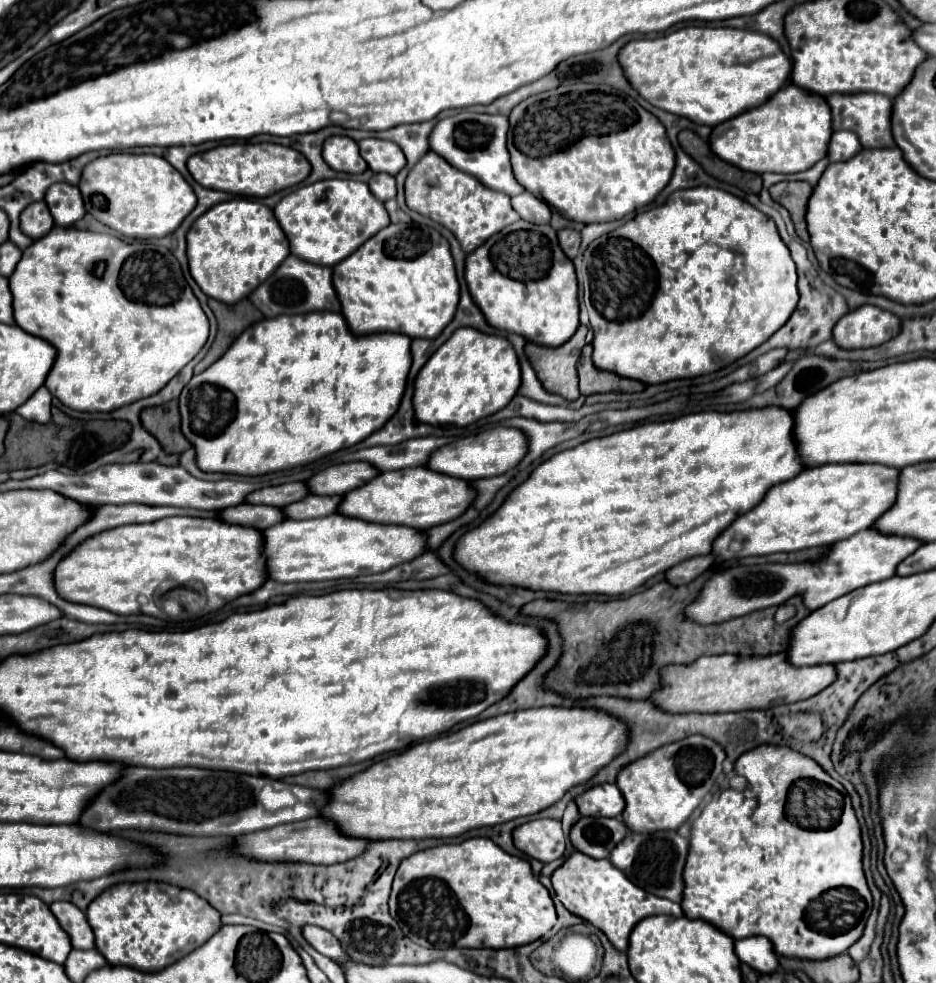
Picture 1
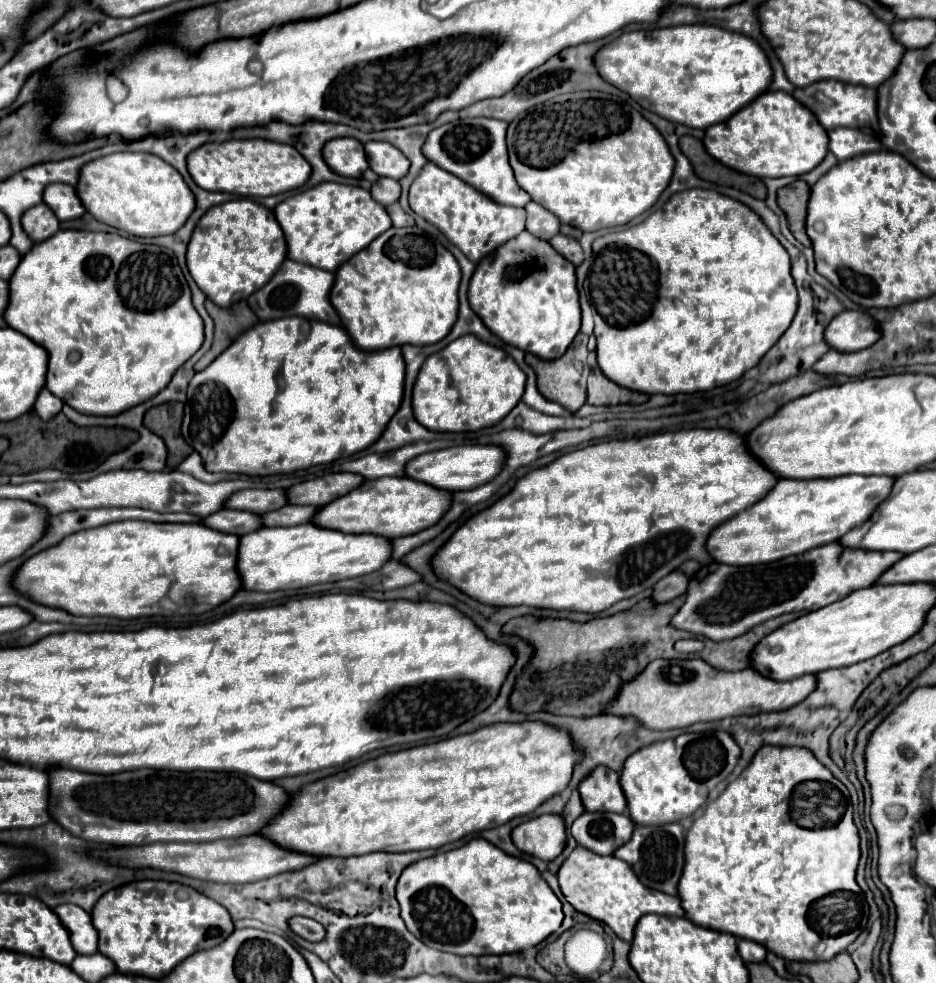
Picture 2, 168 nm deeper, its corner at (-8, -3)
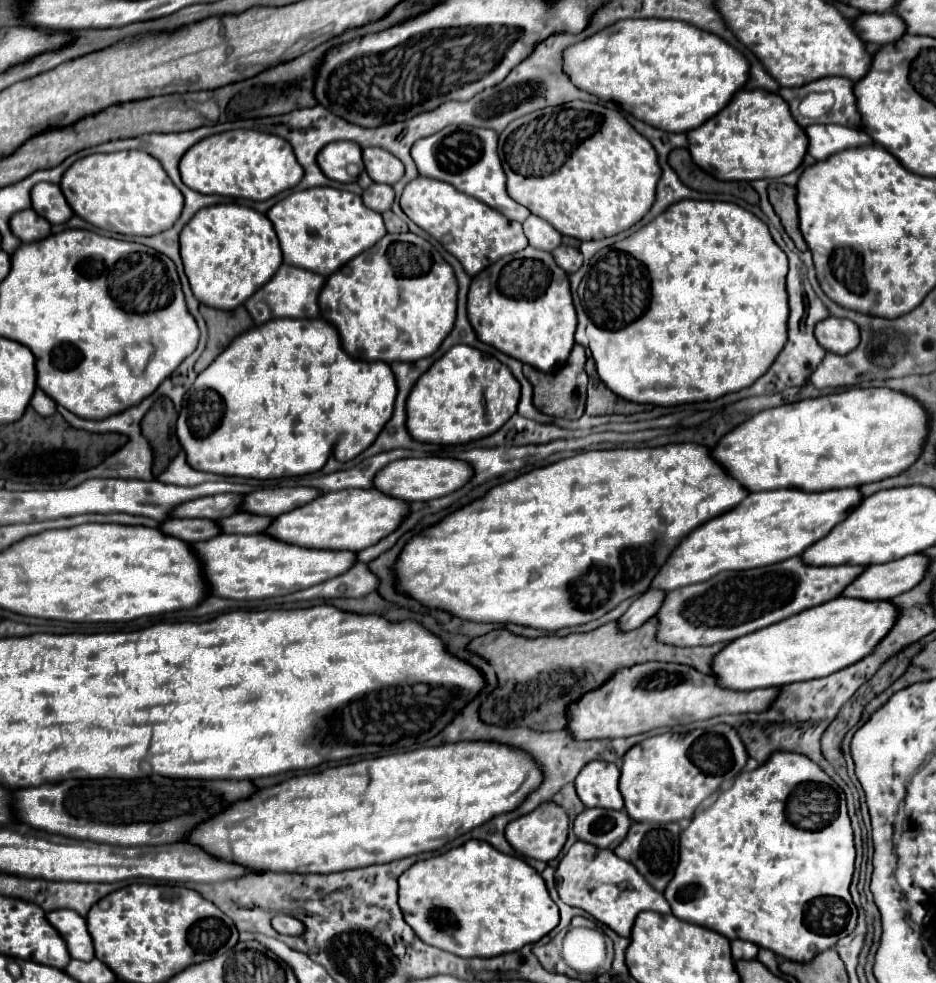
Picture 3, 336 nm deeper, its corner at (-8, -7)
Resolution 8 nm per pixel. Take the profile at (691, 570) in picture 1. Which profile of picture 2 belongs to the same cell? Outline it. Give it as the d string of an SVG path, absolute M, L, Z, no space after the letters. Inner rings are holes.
M681 570L671 572L663 580L659 580L659 584L655 584L653 598L657 602L669 602L669 600L685 594L687 592L687 584L689 584L687 574L683 574Z

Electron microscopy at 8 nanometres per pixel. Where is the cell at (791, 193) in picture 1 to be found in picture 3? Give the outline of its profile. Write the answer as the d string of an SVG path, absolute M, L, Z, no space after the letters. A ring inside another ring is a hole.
M769 184L769 202L775 214L781 218L781 224L789 238L795 242L799 250L807 250L807 244L799 232L799 218L797 218L797 202L795 202L795 188L787 184Z

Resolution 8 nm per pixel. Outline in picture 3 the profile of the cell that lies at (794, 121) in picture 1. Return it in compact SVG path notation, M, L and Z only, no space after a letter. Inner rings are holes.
M739 90L731 102L705 124L687 132L693 162L717 180L751 182L793 172L807 154L807 134L793 120L787 102L767 90Z

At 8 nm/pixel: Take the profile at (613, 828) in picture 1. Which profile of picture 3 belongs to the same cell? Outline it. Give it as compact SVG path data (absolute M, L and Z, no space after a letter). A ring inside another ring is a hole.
M585 808L573 822L579 840L589 842L597 848L617 848L627 836L631 820L625 810L607 808Z

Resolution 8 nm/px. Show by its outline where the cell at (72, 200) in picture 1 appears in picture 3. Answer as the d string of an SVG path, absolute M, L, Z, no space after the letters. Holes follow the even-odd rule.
M39 182L31 190L31 208L39 212L49 224L63 224L73 216L73 210L69 208L61 188L57 184Z

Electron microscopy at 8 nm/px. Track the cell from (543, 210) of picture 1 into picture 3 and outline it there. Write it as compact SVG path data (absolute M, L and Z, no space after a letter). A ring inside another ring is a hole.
M531 214L523 222L523 230L525 230L525 236L529 240L529 246L533 246L533 248L551 252L561 244L561 234L549 222L541 220L539 216Z

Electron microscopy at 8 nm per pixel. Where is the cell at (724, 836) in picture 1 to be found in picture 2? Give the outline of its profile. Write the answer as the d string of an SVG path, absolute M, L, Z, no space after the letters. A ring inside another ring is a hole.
M759 748L749 766L715 802L707 806L703 816L699 816L687 832L685 868L679 880L679 896L685 918L705 928L755 940L785 960L831 960L831 956L847 950L847 946L859 938L865 922L869 920L869 904L855 882L861 850L849 790L843 786L843 794L837 784L843 786L807 748ZM837 892L851 894L843 894L843 898L825 898ZM819 942L825 942L823 954L815 952Z

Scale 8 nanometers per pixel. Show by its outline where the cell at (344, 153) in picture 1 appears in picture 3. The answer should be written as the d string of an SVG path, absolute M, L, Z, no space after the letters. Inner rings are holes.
M331 142L317 156L323 174L337 182L355 182L365 170L361 160L361 146L355 142Z

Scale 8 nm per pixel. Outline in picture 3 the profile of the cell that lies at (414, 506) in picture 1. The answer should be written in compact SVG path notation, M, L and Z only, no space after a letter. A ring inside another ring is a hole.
M339 490L321 494L309 504L295 508L287 514L275 518L271 532L267 536L279 538L281 542L291 542L301 548L327 548L327 550L349 550L359 552L367 546L377 544L381 538L391 534L403 516L409 512L407 502L395 500L387 494L369 490Z

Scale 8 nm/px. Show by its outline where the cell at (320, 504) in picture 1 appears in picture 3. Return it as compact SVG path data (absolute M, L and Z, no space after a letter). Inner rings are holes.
M237 512L235 516L227 516L223 520L215 520L223 534L261 534L273 518L255 516L247 512Z

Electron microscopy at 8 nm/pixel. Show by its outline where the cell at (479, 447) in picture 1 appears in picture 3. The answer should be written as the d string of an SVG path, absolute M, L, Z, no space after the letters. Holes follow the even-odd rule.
M425 456L425 458L403 458L387 464L379 476L375 476L375 490L401 498L405 502L417 502L417 500L433 500L445 494L451 494L453 490L461 488L469 478L473 476L473 470L469 464L453 458L437 458L437 456Z

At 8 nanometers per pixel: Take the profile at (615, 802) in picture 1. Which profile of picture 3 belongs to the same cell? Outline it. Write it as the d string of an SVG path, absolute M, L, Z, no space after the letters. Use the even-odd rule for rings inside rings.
M593 760L575 778L577 794L587 808L623 808L623 796L619 792L619 768L611 762Z

